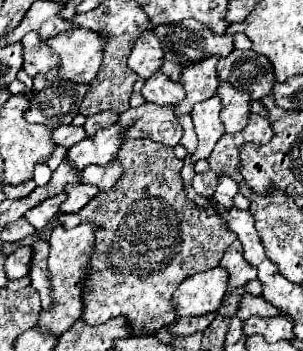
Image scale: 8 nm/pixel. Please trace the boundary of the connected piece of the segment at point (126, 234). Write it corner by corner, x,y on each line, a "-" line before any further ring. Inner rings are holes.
128,139
124,141
116,161
122,165
124,175
112,189
98,193
84,209
74,215
60,215
58,221
66,229
76,227
78,223
90,221
96,227
96,245
94,257
90,261
90,269
84,281
84,315
82,321
88,325
100,325
110,321
112,317
124,315
134,331
156,331
170,321
176,321
172,295
178,285
200,271
208,271
216,267
224,255
224,251
236,241
234,233
226,227
222,217
214,209
198,207
184,193
180,169
182,161
174,155
174,151
162,143
152,139

